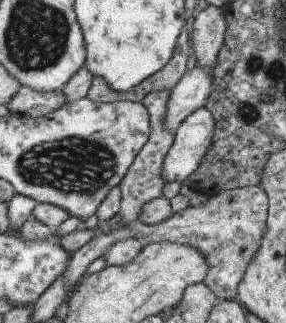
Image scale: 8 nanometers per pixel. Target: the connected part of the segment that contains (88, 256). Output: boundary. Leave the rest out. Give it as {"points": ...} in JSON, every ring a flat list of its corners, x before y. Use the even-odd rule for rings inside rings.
{"points":[[242,184,236,189,219,190,205,204,188,206,173,213,171,218,159,224,147,224,141,221,118,222,107,234,102,232,95,234,88,243,73,254,64,274,64,282,75,290,85,277,86,270,120,240,139,239,145,244,167,241,192,245,198,252,204,253,204,256,208,257,208,275,205,282,219,300,237,300,239,285,268,231,269,207,267,191,261,185]]}

